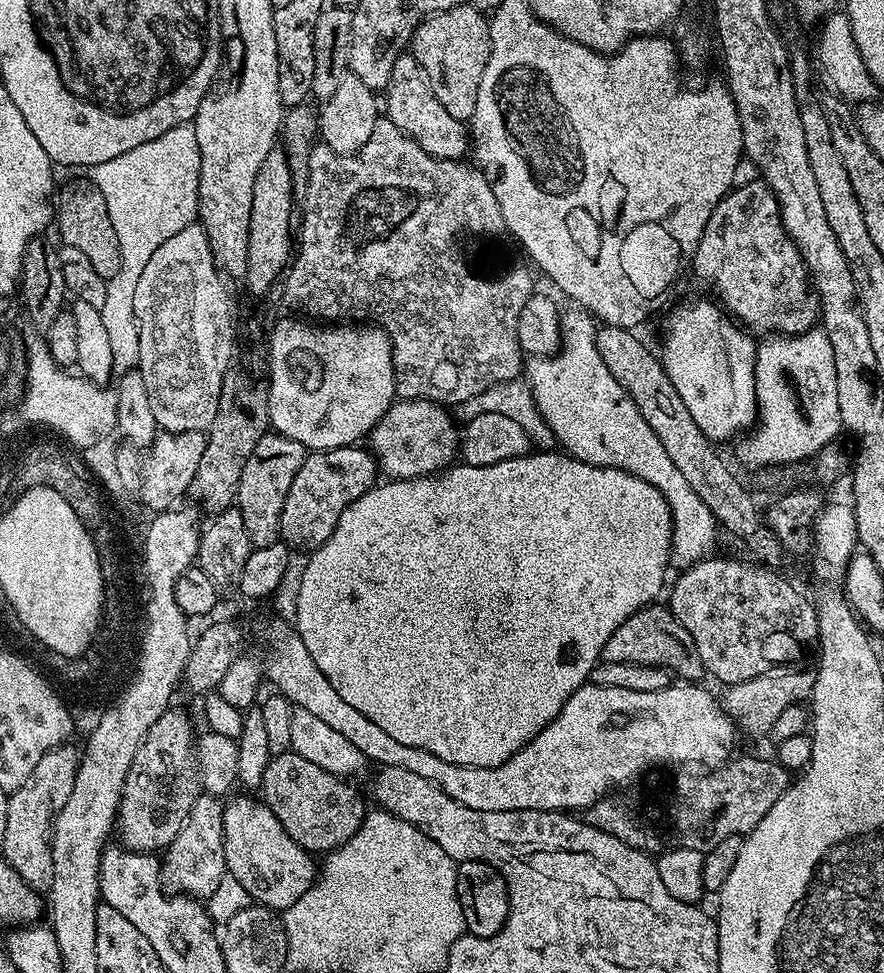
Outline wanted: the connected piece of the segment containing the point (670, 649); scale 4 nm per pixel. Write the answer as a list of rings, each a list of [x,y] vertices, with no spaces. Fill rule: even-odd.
[[[653,602],[647,608],[640,608],[630,614],[630,618],[626,618],[626,622],[622,622],[622,626],[618,626],[614,634],[610,634],[610,642],[606,642],[602,660],[605,664],[663,668],[673,677],[681,676],[679,679],[684,682],[699,681],[699,676],[706,672],[702,658],[694,646],[694,638],[690,638],[686,626],[682,626],[682,622],[674,618],[671,608],[660,602]]]

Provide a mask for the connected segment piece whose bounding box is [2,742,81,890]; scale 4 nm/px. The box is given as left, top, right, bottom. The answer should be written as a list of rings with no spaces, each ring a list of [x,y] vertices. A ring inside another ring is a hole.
[[[72,742],[51,748],[32,766],[32,776],[8,798],[6,810],[6,834],[3,859],[30,887],[47,890],[52,884],[52,824],[57,814],[66,806],[70,790],[74,790],[74,778],[80,765],[81,753]]]

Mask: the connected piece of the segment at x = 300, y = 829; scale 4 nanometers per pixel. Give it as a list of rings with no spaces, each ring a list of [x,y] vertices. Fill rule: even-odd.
[[[277,752],[266,766],[262,800],[298,846],[313,854],[327,854],[354,838],[366,815],[363,798],[348,784],[322,766],[314,766],[302,754]]]

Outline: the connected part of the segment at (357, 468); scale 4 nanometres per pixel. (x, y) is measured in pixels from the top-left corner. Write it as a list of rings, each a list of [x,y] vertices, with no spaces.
[[[364,446],[325,448],[309,451],[305,455],[302,466],[298,466],[298,474],[294,474],[294,482],[290,482],[286,506],[282,506],[280,540],[289,549],[296,551],[297,548],[303,554],[311,554],[322,547],[326,538],[334,534],[334,526],[338,526],[342,510],[346,510],[350,502],[362,498],[362,494],[377,483],[376,458],[367,447],[360,447]]]

